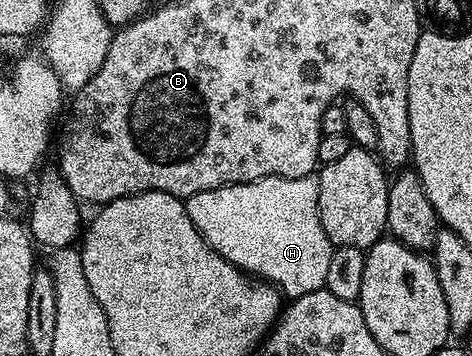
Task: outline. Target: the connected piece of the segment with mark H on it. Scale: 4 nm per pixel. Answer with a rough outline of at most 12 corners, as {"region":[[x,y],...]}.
{"region":[[319,179],[187,197],[226,262],[285,297],[324,287]]}

